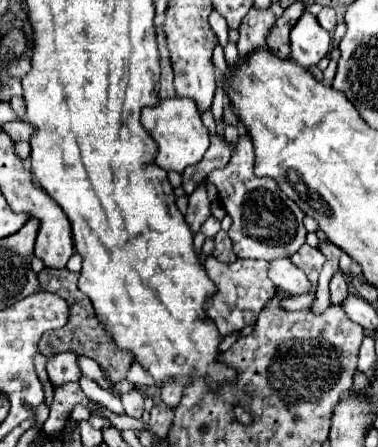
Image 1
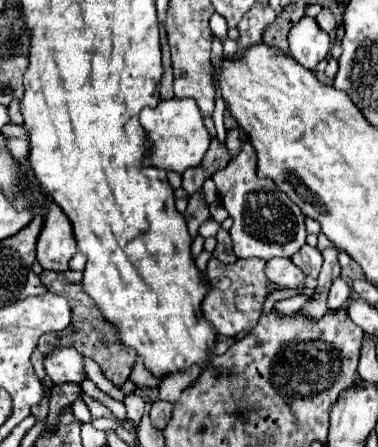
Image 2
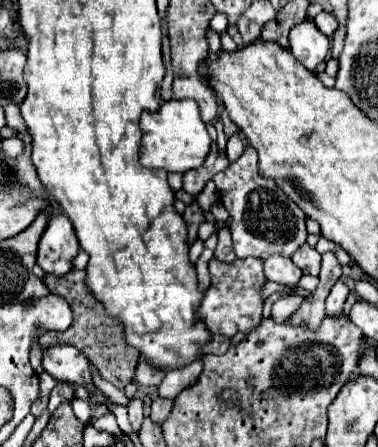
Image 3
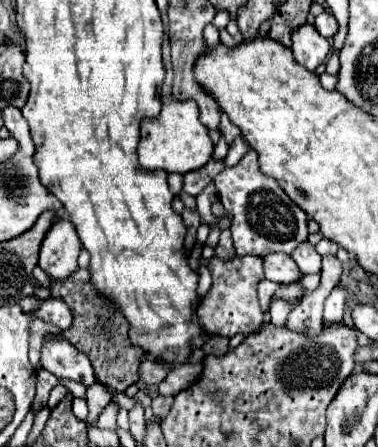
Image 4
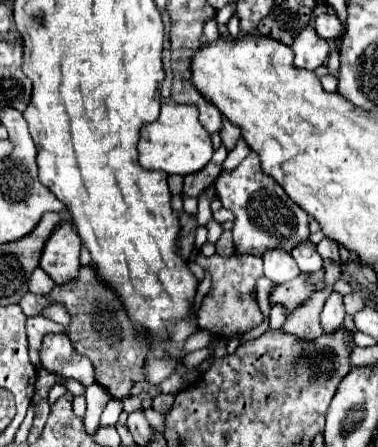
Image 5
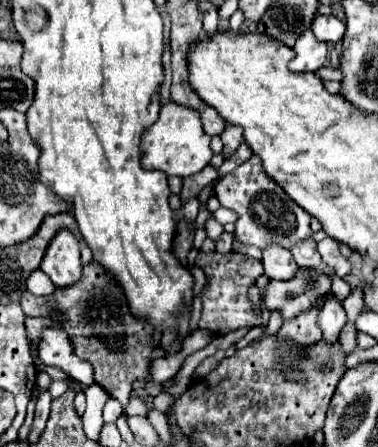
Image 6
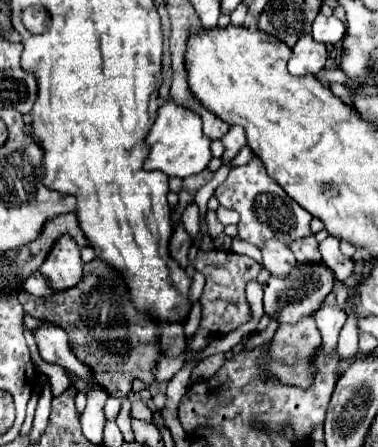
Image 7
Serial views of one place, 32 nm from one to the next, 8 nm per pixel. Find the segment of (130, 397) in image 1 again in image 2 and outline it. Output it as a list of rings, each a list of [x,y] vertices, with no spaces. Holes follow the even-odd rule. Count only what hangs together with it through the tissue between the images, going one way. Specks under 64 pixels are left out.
[[[132,394],[132,396],[126,396],[124,404],[126,404],[126,410],[128,410],[128,418],[134,424],[138,424],[140,418],[142,418],[142,412],[144,412],[144,400],[138,394]]]

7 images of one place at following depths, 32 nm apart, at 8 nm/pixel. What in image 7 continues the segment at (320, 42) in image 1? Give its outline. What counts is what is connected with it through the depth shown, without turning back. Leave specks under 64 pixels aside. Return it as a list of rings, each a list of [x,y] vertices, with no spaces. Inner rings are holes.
[[[302,36],[292,48],[292,58],[288,60],[288,70],[292,76],[318,74],[328,58],[328,50],[324,44],[312,40],[312,36]]]

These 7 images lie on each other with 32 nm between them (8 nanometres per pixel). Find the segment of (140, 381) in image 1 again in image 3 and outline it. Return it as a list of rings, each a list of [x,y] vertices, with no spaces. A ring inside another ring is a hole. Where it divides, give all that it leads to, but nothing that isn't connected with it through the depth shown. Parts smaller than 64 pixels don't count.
[[[140,358],[140,364],[136,368],[136,382],[138,384],[144,384],[144,386],[158,386],[164,378],[164,370],[158,370],[158,368],[152,368],[144,358]]]

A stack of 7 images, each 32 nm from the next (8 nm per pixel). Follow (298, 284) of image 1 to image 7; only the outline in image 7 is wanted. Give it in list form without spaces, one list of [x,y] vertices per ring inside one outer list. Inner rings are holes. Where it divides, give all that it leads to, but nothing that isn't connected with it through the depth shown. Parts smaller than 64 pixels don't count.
[[[280,240],[264,242],[260,252],[262,252],[262,258],[264,258],[264,266],[268,268],[270,274],[286,276],[292,270],[292,264],[296,264],[292,250]]]

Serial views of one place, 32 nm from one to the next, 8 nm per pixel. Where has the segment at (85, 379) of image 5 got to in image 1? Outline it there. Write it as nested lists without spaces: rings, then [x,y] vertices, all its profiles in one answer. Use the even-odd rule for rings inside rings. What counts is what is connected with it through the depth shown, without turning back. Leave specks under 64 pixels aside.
[[[58,352],[58,354],[50,356],[46,362],[46,372],[54,386],[78,382],[82,376],[80,366],[78,366],[78,354],[76,352]]]

